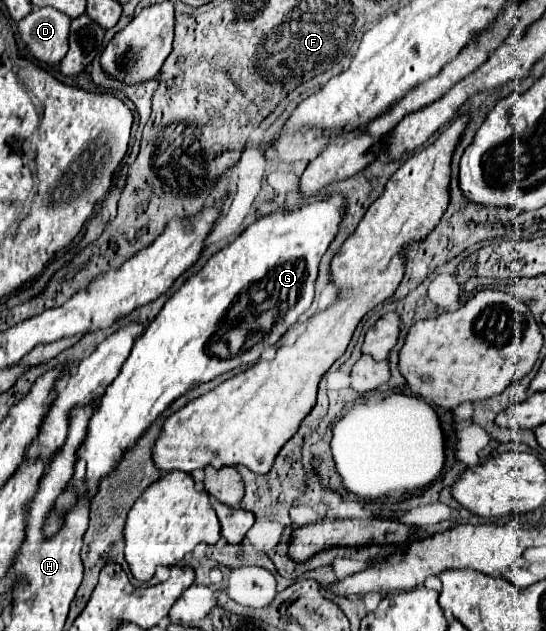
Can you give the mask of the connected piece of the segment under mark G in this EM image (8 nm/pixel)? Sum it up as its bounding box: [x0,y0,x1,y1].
[42,195,344,537]

